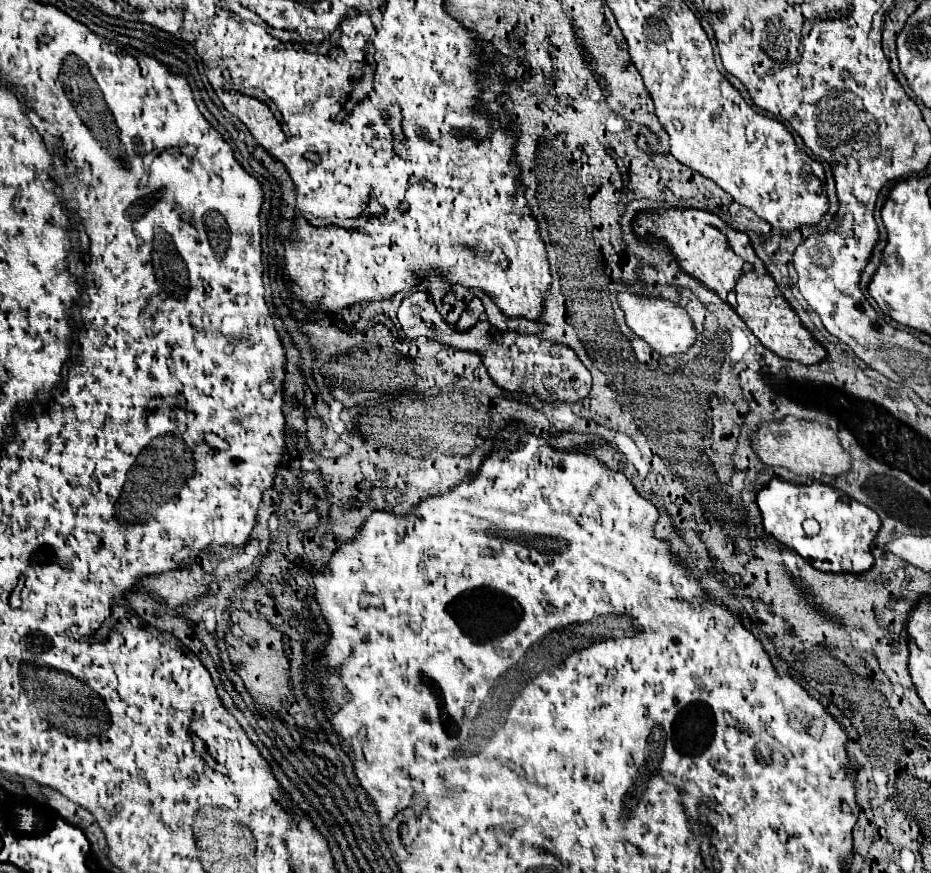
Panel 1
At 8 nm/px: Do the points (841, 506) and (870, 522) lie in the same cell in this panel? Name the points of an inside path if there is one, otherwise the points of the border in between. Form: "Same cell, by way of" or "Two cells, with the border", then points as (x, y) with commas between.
Same cell, by way of (852, 516), (866, 513)

